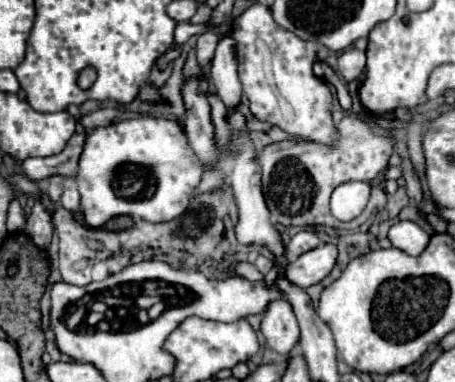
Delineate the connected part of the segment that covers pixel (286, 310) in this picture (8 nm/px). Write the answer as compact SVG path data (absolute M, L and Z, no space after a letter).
M286 298L274 300L268 306L266 314L262 316L262 334L268 346L282 356L288 356L296 346L296 342L300 340L300 328Z

